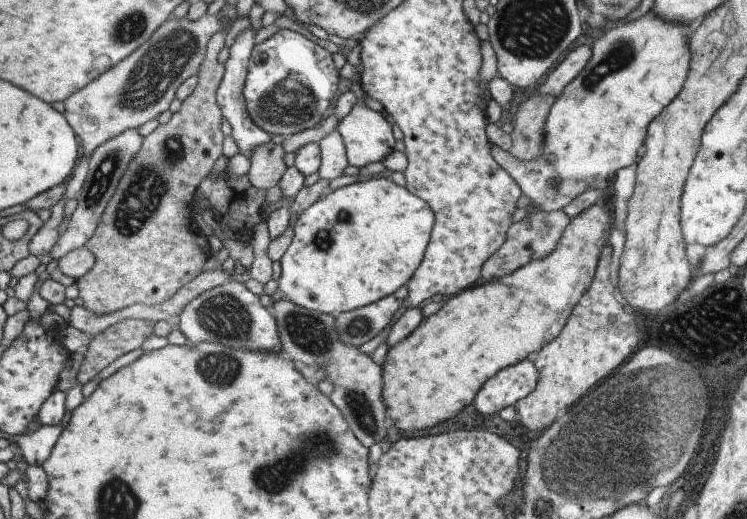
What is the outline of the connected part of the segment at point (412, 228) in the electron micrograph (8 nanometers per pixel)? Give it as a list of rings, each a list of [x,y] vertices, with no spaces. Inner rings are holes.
[[[391,178],[357,182],[331,192],[295,222],[295,240],[283,256],[279,290],[287,300],[341,316],[393,296],[421,264],[435,224],[425,200]]]

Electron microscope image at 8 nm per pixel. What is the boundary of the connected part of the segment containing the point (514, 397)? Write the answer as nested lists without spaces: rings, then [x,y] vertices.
[[[525,358],[513,366],[507,366],[485,380],[473,398],[477,412],[491,416],[507,406],[515,406],[521,398],[529,396],[537,386],[539,374],[531,358]]]

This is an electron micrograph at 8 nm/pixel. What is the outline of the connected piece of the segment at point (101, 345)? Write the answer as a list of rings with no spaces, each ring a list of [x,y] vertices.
[[[127,320],[107,328],[97,338],[91,338],[91,344],[85,350],[87,358],[83,362],[79,382],[89,382],[93,376],[109,368],[115,360],[137,352],[145,340],[153,336],[155,324],[157,322],[153,320]]]

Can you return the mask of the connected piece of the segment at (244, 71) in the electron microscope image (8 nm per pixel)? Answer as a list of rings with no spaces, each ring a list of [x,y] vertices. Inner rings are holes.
[[[249,28],[245,34],[239,34],[235,44],[231,46],[231,56],[229,60],[225,62],[227,66],[227,72],[225,72],[225,78],[221,82],[221,88],[219,88],[219,106],[227,118],[227,122],[231,124],[231,134],[239,146],[239,154],[245,154],[245,156],[253,156],[253,150],[261,144],[269,144],[273,134],[269,134],[265,128],[261,128],[253,118],[251,118],[251,112],[249,112],[249,106],[247,106],[247,96],[245,96],[245,86],[247,86],[247,76],[249,76],[249,70],[251,70],[251,58],[253,58],[253,50],[255,50],[255,32]]]

